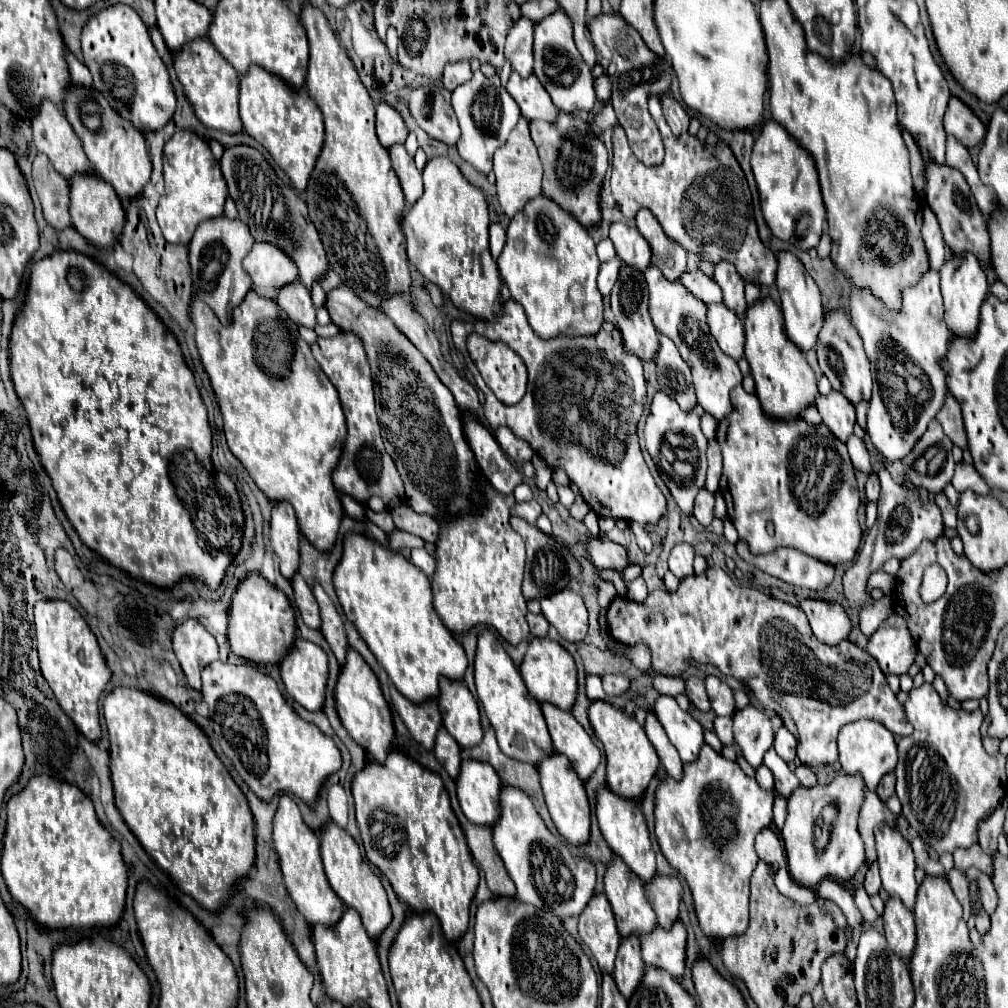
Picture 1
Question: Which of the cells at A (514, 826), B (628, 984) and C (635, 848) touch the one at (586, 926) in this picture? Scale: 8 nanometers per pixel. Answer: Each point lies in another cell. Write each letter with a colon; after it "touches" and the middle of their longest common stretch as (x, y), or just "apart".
A: touches (586, 905)
B: touches (615, 955)
C: apart

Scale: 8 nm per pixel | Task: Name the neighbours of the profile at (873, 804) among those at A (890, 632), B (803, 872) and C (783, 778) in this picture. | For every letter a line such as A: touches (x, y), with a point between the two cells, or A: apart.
A: apart
B: touches (858, 827)
C: apart

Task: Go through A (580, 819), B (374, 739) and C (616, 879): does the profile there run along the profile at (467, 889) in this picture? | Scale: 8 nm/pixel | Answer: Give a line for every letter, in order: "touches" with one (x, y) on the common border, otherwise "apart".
A: apart
B: touches (384, 759)
C: apart

